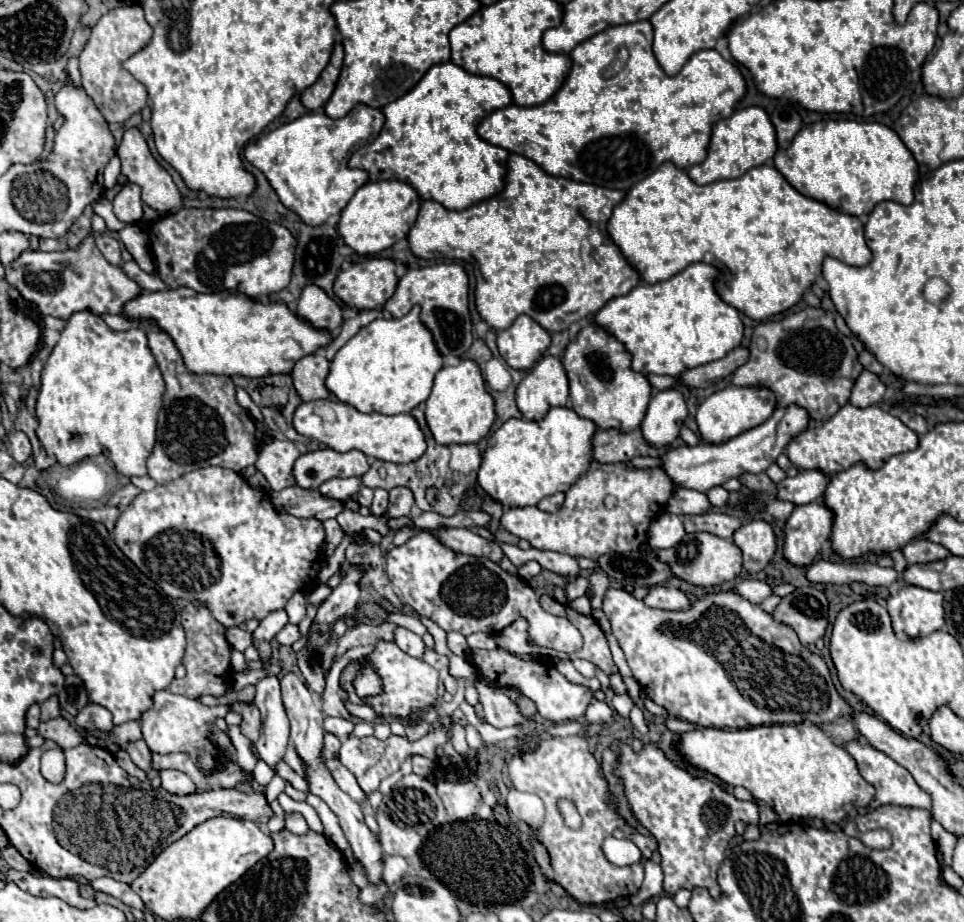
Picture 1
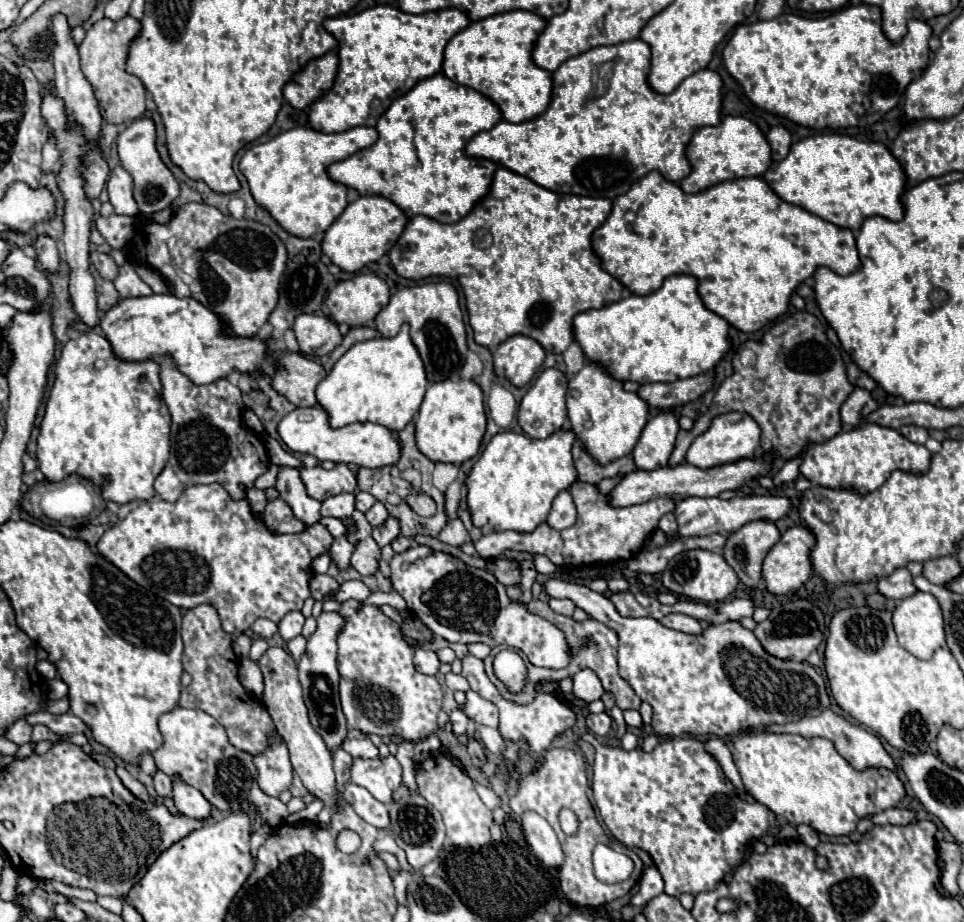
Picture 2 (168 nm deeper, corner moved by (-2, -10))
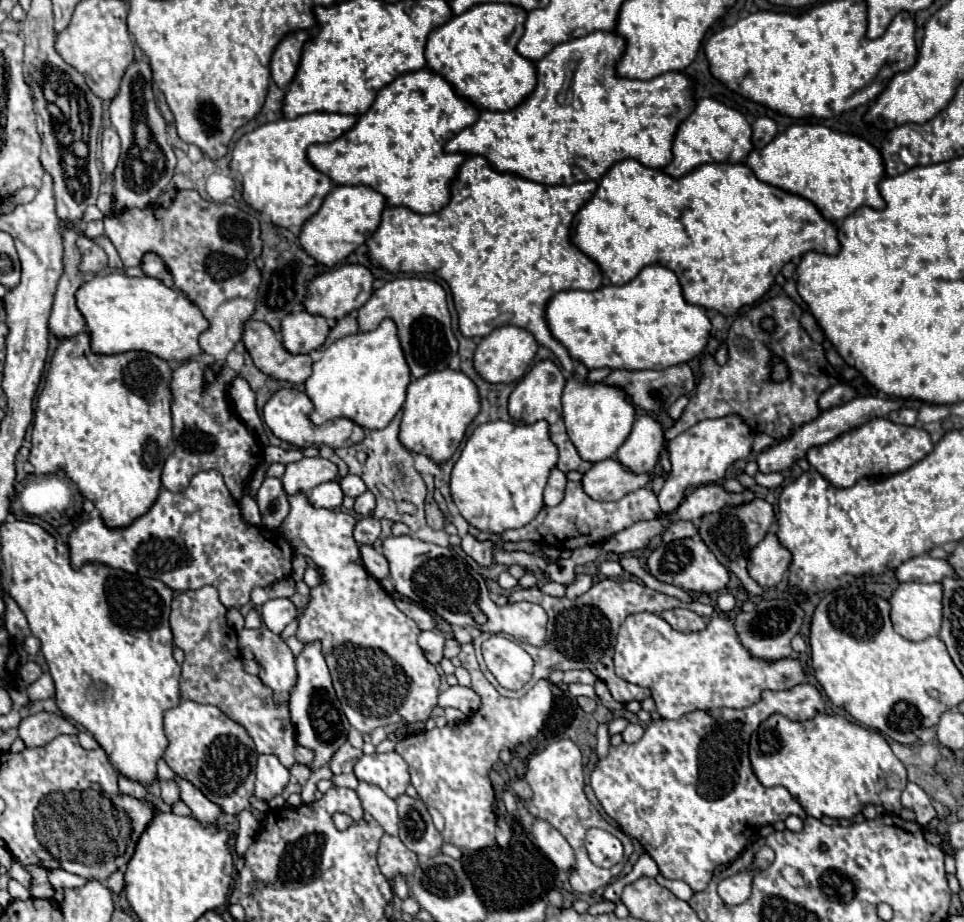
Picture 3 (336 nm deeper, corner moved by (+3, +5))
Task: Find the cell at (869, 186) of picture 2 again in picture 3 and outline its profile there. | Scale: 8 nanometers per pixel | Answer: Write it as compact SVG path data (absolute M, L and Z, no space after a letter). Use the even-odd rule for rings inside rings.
M791 125L763 149L753 149L745 163L761 181L811 201L831 223L839 223L863 205L877 211L885 209L877 189L885 175L881 155L873 145L855 135L837 133L823 125Z

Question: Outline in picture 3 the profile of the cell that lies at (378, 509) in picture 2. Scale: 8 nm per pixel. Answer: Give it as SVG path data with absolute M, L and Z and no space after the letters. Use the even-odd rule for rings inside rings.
M365 491L363 495L359 495L357 499L355 499L355 505L353 505L353 511L357 513L357 515L369 515L371 511L373 511L373 505L375 505L375 497L373 497L373 493L369 493L369 491Z

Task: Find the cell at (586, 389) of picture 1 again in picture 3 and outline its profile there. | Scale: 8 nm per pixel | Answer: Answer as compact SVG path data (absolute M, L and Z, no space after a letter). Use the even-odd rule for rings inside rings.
M577 365L573 377L565 385L563 421L567 427L567 435L571 443L575 445L577 453L581 455L581 459L589 463L597 463L597 461L613 457L615 451L623 445L623 441L631 433L635 407L627 403L625 393L621 389L605 385L605 383L587 385L585 375L587 375L587 369L583 365Z

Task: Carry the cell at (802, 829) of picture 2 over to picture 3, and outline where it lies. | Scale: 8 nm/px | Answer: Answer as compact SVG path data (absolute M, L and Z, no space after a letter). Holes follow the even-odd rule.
M799 683L799 685L795 685L793 689L787 689L787 691L763 691L761 699L755 705L745 707L745 709L711 709L711 711L715 711L715 717L709 711L691 711L691 713L685 713L681 719L675 719L675 721L669 721L669 719L651 721L647 725L647 729L645 729L645 735L637 743L631 743L631 745L623 743L621 747L611 747L609 755L605 759L597 761L597 765L593 769L593 775L591 775L591 787L593 787L593 791L595 791L595 795L597 795L599 803L601 803L601 807L607 811L609 817L613 817L619 823L621 831L627 833L629 837L637 839L643 845L643 849L655 859L655 863L657 863L657 867L659 867L659 871L661 871L663 877L667 877L667 879L681 879L693 891L703 891L707 887L707 883L711 881L713 871L717 867L729 865L731 861L735 861L745 851L745 847L751 843L751 839L759 833L761 827L773 825L775 821L785 821L789 815L797 815L797 817L805 819L803 807L789 795L789 791L785 787L763 787L759 783L759 779L755 777L755 773L751 769L751 761L749 761L749 739L751 739L751 733L759 727L759 723L765 721L773 713L781 713L781 715L785 715L785 717L789 717L793 721L803 721L803 719L813 717L819 711L825 711L825 703L823 703L819 691L813 685Z

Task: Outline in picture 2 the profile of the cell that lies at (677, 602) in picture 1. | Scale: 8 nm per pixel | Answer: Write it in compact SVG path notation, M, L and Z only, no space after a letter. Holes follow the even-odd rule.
M668 614L660 622L664 626L668 626L668 628L674 628L674 630L680 630L680 632L686 632L686 634L698 634L698 632L702 632L700 622L694 620L692 616L686 616L686 614Z

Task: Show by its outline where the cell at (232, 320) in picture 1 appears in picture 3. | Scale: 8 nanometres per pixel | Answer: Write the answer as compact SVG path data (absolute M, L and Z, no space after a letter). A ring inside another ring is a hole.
M109 273L109 275L95 275L93 279L85 281L75 293L77 309L81 311L87 331L91 351L97 355L117 355L125 351L147 351L165 361L179 361L189 359L193 355L201 355L201 347L197 343L199 335L207 329L207 321L203 313L193 305L179 289L169 289L161 281L151 277L127 277L125 273Z

